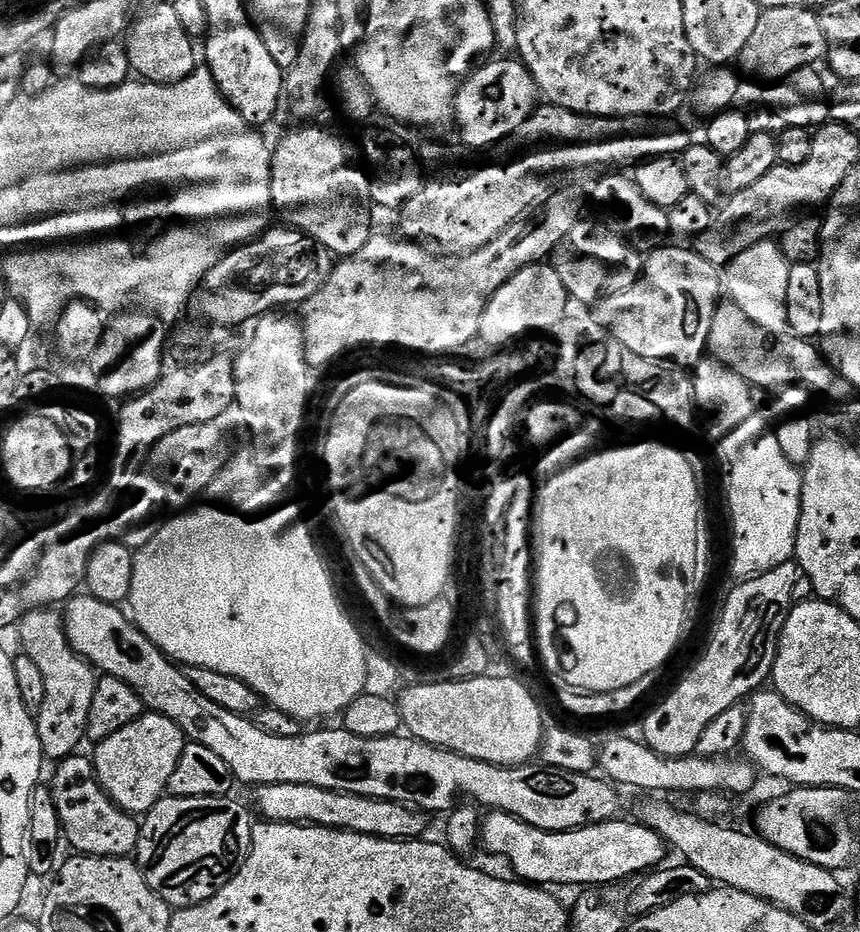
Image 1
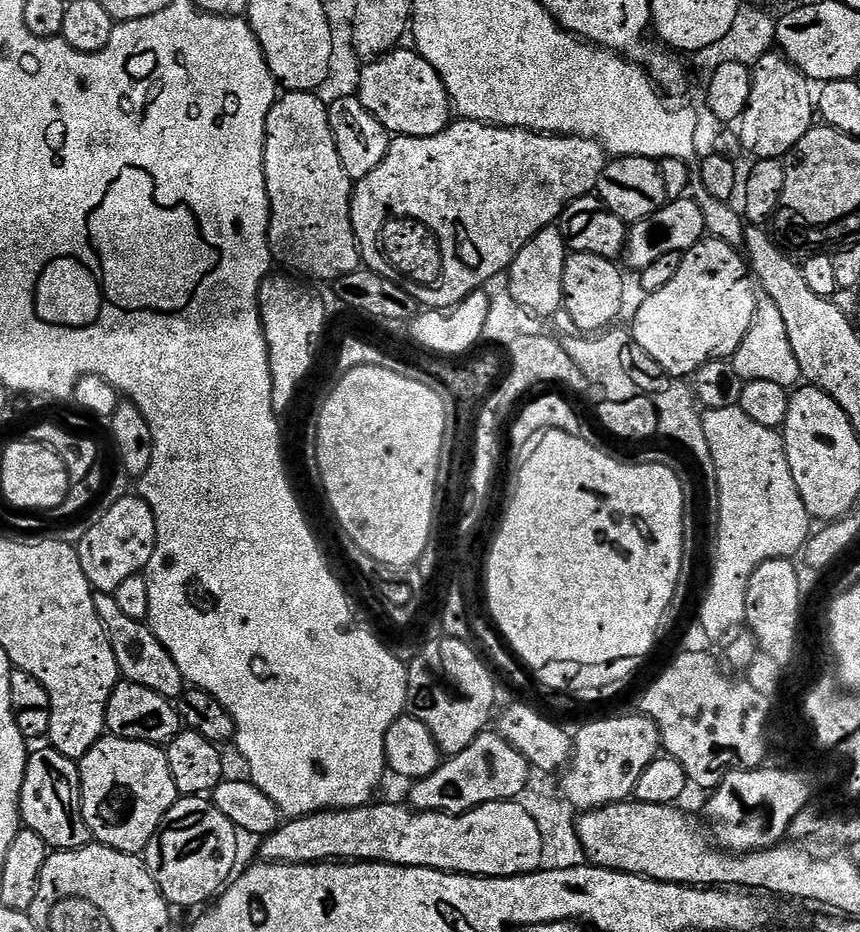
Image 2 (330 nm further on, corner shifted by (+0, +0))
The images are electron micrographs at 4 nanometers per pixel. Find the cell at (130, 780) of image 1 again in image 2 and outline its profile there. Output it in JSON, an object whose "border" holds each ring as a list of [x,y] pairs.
{"border":[[[111,734],[105,735],[94,745],[84,757],[78,761],[80,765],[80,801],[82,814],[86,818],[86,826],[92,832],[92,839],[97,844],[105,844],[119,852],[143,853],[148,843],[160,831],[164,816],[174,807],[178,793],[174,786],[174,778],[170,774],[170,762],[167,751],[163,747],[146,742],[123,740]]]}

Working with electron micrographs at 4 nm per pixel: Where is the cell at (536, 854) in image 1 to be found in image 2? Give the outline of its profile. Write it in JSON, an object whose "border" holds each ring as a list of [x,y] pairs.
{"border":[[[516,800],[486,802],[474,810],[463,812],[461,816],[451,816],[448,812],[418,812],[411,806],[401,804],[373,802],[360,808],[311,812],[309,816],[285,819],[280,827],[259,841],[259,859],[269,864],[397,864],[407,868],[437,868],[439,872],[455,872],[465,876],[525,876],[541,867],[542,836],[538,823]]]}

